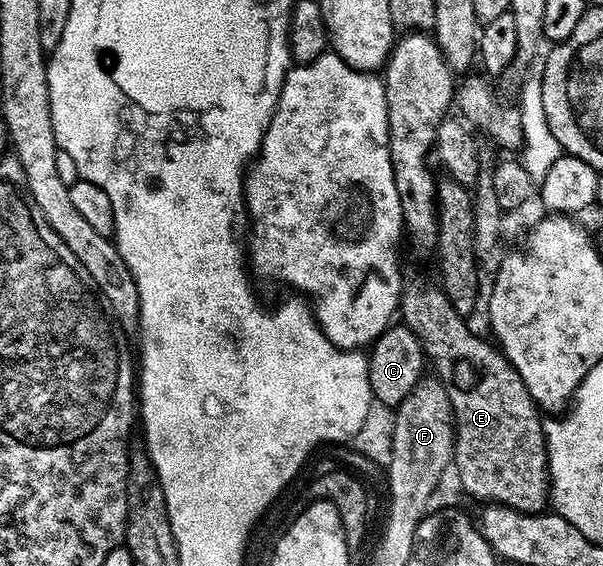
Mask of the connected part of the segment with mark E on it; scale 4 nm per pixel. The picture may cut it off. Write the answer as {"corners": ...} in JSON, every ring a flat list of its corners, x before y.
{"corners":[[407,272,403,278,403,292,399,295,398,315,401,317,402,323,416,335,423,346,423,353,429,361,430,367,435,367,434,375,442,381,447,389,448,398,451,400,451,409,454,412,454,459,453,472,459,475,459,484,471,496,483,500,487,504,504,504,506,508,512,508,518,512,528,514,538,514,548,507,549,504,549,477,547,474,547,440,543,436,544,421,539,420,541,417,540,409,537,407,535,400,529,394,529,390,525,386,525,382,521,382,521,374,517,374,517,370,508,362,506,356,490,339,482,340,473,329,467,325,468,321,461,315,457,314,457,310,453,310,453,302,449,302,449,298,443,292,442,287,435,286,431,288,431,284,419,272]]}

